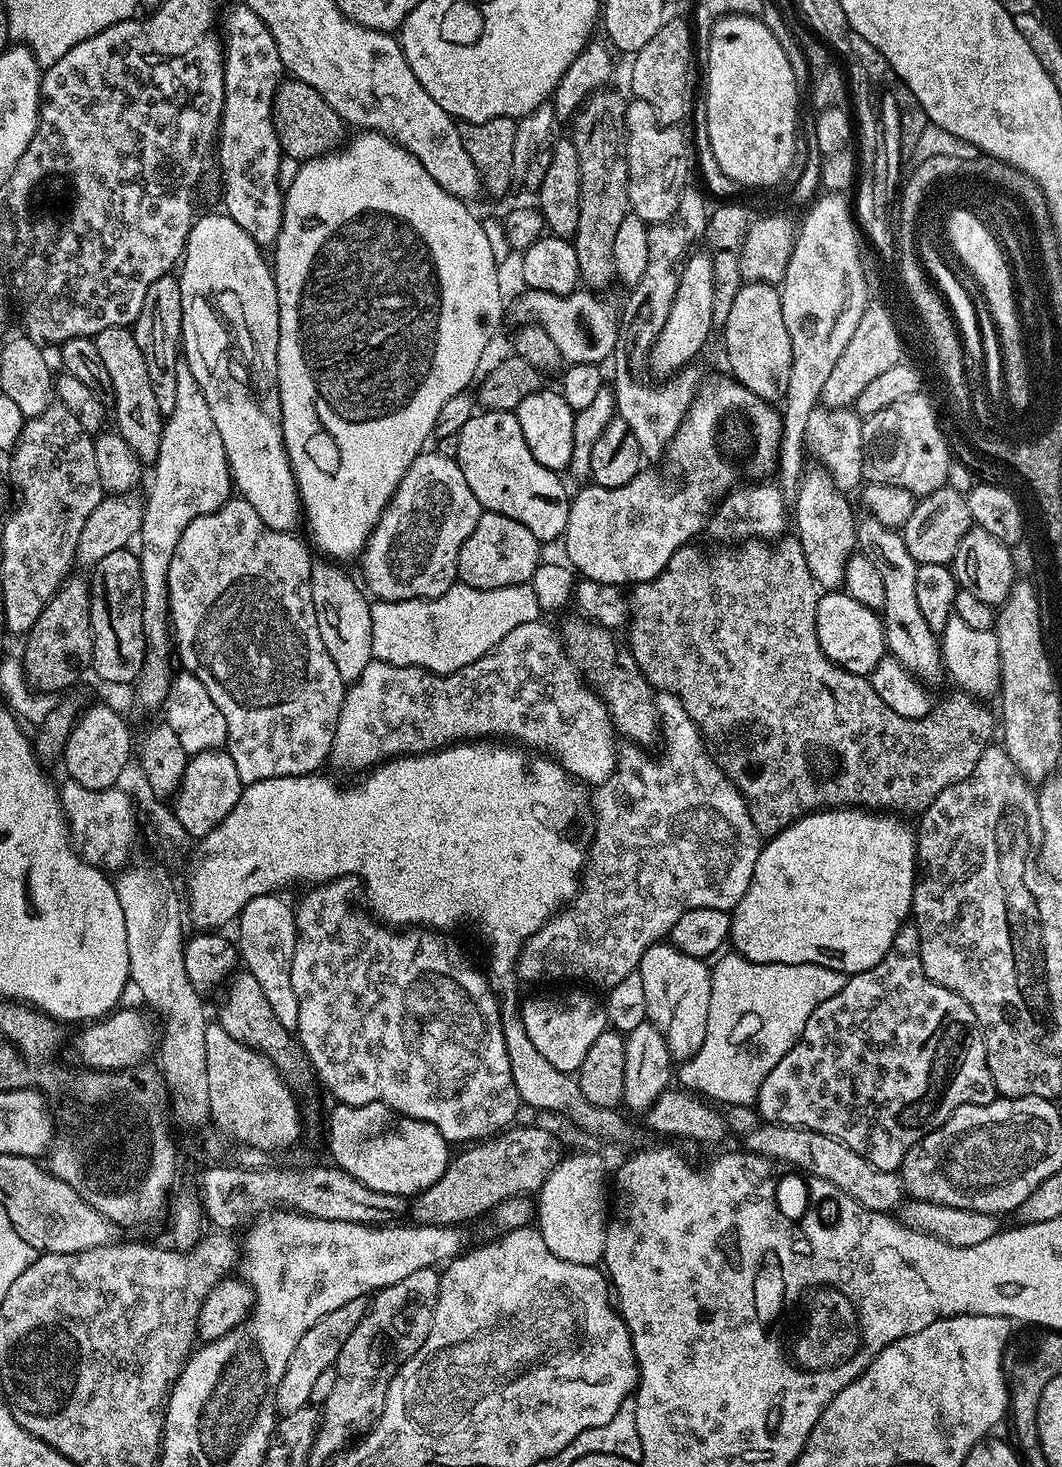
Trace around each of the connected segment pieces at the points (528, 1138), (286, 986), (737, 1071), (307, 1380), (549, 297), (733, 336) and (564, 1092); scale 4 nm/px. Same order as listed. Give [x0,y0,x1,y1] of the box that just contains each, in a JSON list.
[[410,1126,562,1226],[238,894,298,1030],[678,954,845,1105],[276,1299,366,1413],[516,290,621,364],[724,283,792,401],[508,1030,640,1144]]

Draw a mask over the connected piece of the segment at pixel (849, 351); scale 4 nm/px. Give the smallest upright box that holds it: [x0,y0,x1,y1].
[820,308,902,408]

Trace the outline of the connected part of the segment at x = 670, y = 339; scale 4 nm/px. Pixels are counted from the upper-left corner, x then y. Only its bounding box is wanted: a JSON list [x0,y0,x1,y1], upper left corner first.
[650,251,718,378]

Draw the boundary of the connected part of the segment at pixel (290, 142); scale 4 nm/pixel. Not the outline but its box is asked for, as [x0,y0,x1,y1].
[272,78,346,162]

